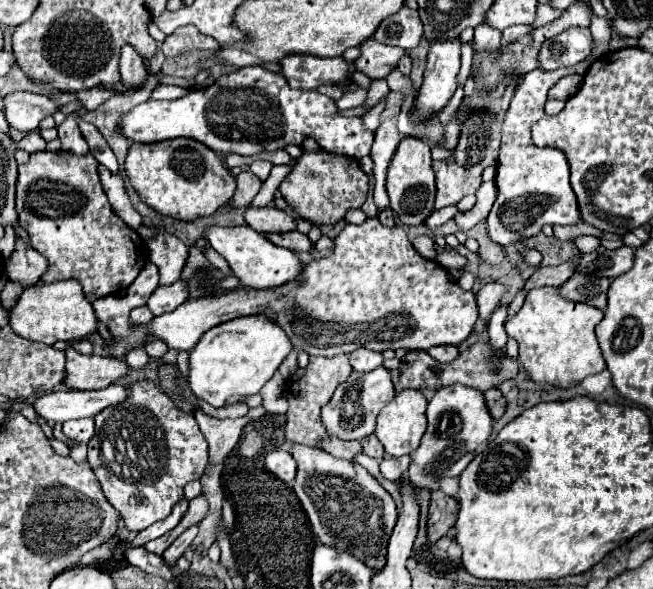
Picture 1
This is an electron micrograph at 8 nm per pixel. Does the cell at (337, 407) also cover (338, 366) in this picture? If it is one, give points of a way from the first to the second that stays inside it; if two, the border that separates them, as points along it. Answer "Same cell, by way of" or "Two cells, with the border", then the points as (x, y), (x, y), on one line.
Two cells, with the border (353, 371), (348, 376), (346, 382), (335, 389), (330, 401), (322, 406), (320, 418), (326, 432), (330, 436), (335, 436), (345, 441), (360, 441)

